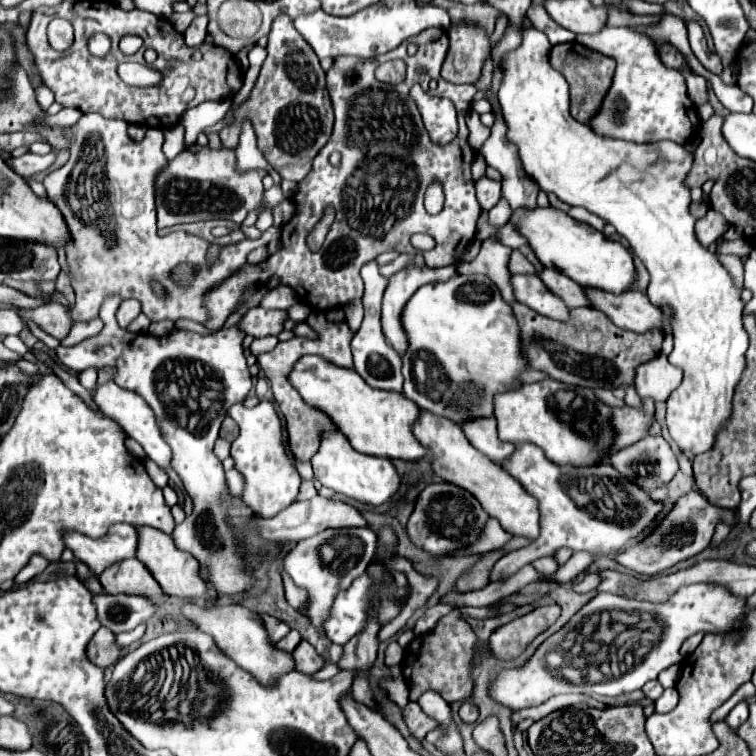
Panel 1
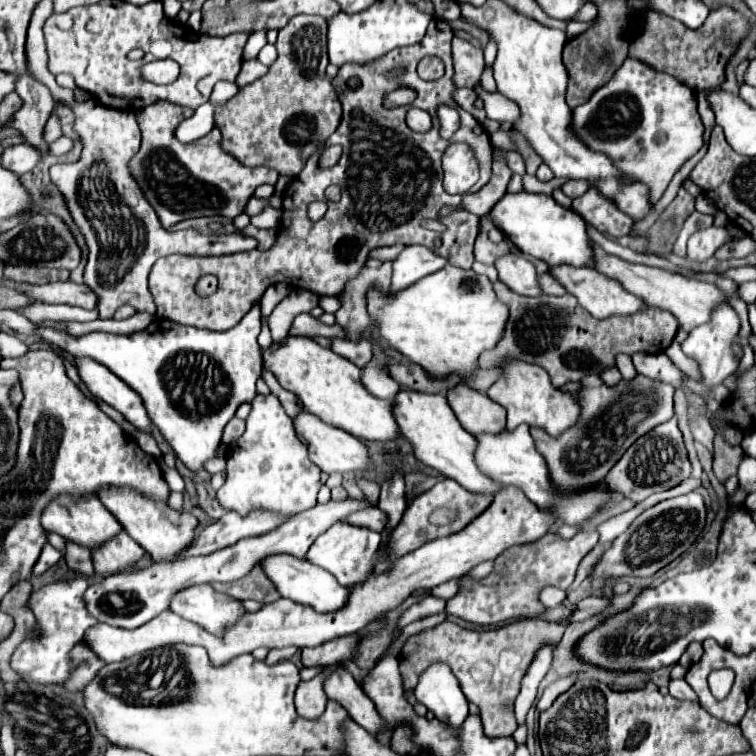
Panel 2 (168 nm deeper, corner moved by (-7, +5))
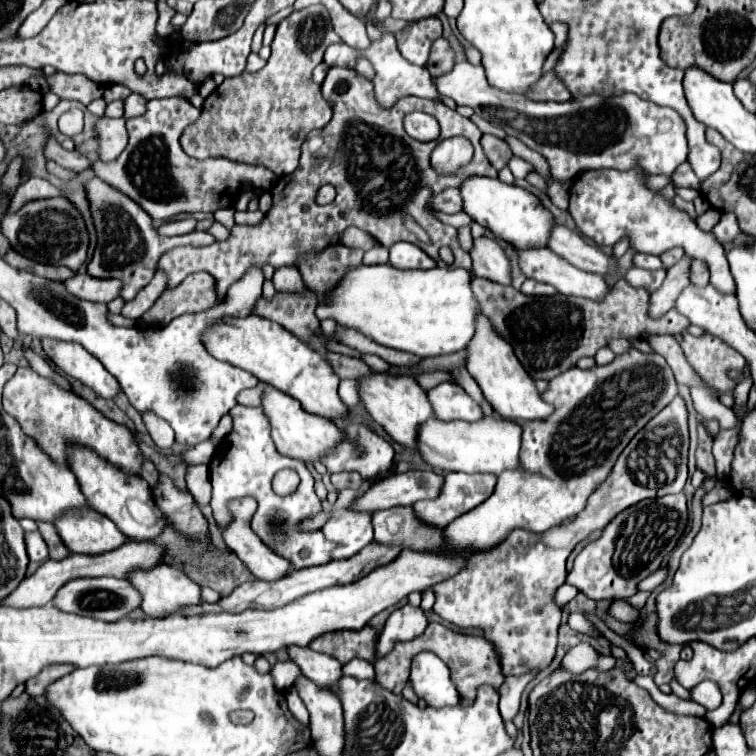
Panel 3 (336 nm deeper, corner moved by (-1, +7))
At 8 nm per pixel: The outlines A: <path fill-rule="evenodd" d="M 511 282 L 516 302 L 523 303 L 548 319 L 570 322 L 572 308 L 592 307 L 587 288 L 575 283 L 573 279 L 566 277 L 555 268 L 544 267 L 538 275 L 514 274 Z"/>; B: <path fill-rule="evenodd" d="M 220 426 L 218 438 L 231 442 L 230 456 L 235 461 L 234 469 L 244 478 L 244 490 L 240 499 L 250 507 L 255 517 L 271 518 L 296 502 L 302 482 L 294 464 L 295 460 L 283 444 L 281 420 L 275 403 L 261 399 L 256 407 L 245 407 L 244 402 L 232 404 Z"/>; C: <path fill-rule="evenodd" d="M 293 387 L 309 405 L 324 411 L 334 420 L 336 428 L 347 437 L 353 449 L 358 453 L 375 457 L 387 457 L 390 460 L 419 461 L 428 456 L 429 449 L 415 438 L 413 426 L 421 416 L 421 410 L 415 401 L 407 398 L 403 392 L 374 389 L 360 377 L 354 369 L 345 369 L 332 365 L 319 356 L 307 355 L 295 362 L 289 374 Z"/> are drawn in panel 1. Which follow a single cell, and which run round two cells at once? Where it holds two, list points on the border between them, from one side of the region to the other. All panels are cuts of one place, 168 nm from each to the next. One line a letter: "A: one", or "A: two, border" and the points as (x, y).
A: two, border (538, 275), (542, 282), (571, 308)
B: two, border (227, 416), (230, 416), (238, 427), (238, 433), (232, 442)
C: one

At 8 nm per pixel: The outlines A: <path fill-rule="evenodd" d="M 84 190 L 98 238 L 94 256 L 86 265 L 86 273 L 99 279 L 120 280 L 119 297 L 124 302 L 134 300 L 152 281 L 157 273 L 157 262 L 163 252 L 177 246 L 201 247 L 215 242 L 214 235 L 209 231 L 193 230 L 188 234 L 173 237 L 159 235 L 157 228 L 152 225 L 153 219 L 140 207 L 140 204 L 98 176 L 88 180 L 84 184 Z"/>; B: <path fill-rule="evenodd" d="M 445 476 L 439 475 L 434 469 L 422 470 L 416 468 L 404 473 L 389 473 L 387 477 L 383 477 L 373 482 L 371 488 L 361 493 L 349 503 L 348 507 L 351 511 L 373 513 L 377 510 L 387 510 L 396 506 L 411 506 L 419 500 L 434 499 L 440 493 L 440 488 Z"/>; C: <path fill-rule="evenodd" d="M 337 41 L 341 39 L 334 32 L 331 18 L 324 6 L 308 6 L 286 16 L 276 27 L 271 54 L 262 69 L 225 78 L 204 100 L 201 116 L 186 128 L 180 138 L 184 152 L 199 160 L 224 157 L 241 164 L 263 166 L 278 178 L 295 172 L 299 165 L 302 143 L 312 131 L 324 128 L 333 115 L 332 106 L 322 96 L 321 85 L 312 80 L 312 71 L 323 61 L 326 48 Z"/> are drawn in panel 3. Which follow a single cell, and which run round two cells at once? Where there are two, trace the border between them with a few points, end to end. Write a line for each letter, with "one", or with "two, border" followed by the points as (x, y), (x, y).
A: one
B: one
C: one

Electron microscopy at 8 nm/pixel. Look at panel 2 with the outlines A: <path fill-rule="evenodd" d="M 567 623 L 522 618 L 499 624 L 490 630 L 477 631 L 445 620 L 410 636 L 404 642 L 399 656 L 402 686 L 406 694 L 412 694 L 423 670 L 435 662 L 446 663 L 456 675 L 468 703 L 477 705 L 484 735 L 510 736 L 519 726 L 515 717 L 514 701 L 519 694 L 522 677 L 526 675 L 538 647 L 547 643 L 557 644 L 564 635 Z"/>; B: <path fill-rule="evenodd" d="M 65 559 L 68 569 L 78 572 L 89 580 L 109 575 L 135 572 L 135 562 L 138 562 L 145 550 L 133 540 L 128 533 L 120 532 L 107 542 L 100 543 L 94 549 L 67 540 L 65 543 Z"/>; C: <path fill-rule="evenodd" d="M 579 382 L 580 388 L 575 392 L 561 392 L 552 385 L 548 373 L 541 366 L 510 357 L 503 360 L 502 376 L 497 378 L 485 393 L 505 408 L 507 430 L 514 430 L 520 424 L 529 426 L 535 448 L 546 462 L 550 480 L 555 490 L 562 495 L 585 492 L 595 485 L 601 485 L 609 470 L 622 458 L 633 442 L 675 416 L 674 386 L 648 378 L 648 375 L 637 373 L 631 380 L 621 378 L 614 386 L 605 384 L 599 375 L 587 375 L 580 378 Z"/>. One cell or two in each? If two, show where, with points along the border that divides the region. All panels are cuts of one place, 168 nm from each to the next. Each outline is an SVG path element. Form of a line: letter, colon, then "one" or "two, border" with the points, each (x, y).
A: one
B: two, border (91, 549), (90, 557), (96, 577)
C: two, border (571, 392), (579, 409), (574, 423), (556, 436), (542, 427), (529, 427)

